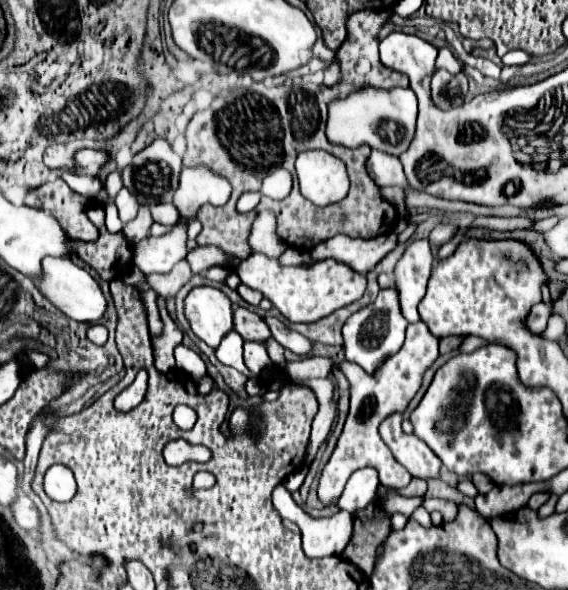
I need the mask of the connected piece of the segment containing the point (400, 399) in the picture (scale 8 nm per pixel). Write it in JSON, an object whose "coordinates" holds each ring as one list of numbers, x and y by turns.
{"coordinates":[[423,322,409,324,407,326,407,338,401,346,401,350,393,356,389,356,373,374,367,374,361,366,353,362,343,362,341,370,343,374,349,374,349,416,345,422,345,428,339,436,339,442,321,474,319,480,319,498,331,506,337,504,345,482,349,476,359,470,361,466,373,466,379,470,379,480,383,486,389,488,405,488,409,484,411,474,393,458,391,450,379,436,379,424,395,410,405,410,409,400,415,396,415,392,421,386,423,372,431,366,431,362,439,356,439,338,435,338,429,328]]}

